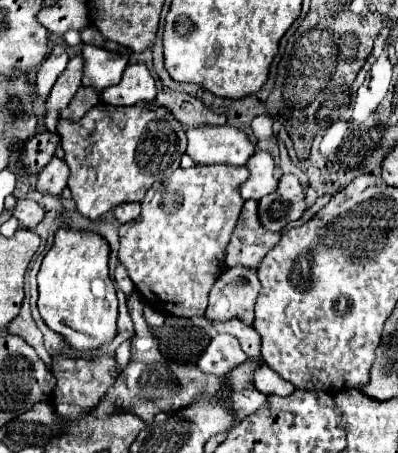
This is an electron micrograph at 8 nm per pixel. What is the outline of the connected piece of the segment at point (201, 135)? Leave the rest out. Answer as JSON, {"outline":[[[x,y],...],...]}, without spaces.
{"outline":[[[183,126],[187,134],[187,154],[197,164],[233,164],[243,166],[255,154],[257,146],[243,130],[231,126]]]}

